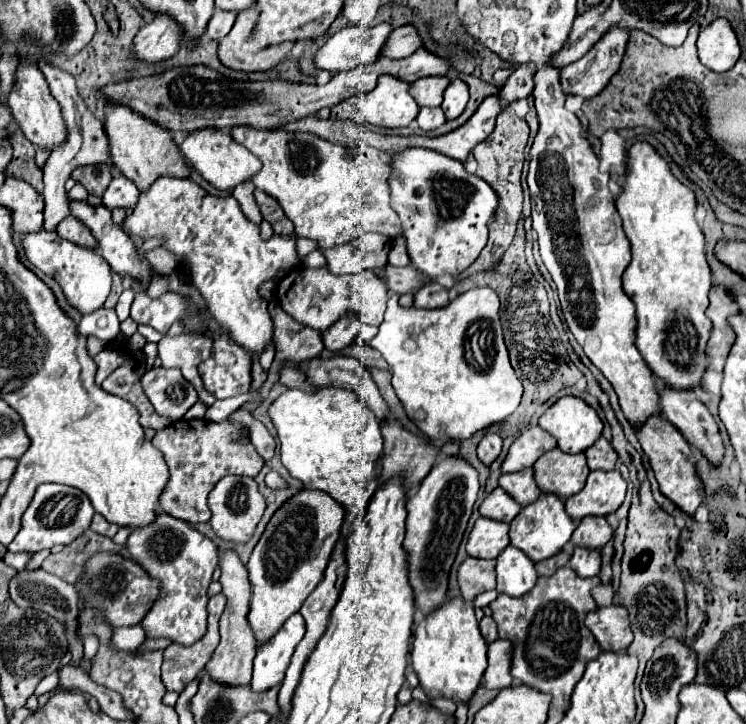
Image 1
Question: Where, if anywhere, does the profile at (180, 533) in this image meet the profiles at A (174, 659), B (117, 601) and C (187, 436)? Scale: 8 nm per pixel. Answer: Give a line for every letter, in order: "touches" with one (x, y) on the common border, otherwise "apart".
A: touches (203, 634)
B: touches (154, 578)
C: touches (176, 518)

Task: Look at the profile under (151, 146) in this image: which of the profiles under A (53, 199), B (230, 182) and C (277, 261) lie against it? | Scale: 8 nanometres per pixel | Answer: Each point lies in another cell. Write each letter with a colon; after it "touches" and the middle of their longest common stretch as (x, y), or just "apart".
A: touches (108, 144)
B: touches (180, 149)
C: touches (166, 176)

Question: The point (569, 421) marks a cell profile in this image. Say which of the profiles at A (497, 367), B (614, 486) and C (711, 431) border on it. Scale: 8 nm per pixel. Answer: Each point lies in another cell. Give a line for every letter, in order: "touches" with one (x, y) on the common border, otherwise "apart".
A: apart
B: apart
C: apart

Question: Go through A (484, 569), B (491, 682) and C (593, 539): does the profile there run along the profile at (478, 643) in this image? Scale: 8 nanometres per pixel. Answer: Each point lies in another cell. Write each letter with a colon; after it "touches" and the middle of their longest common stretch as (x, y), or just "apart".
A: touches (465, 600)
B: touches (487, 663)
C: apart

